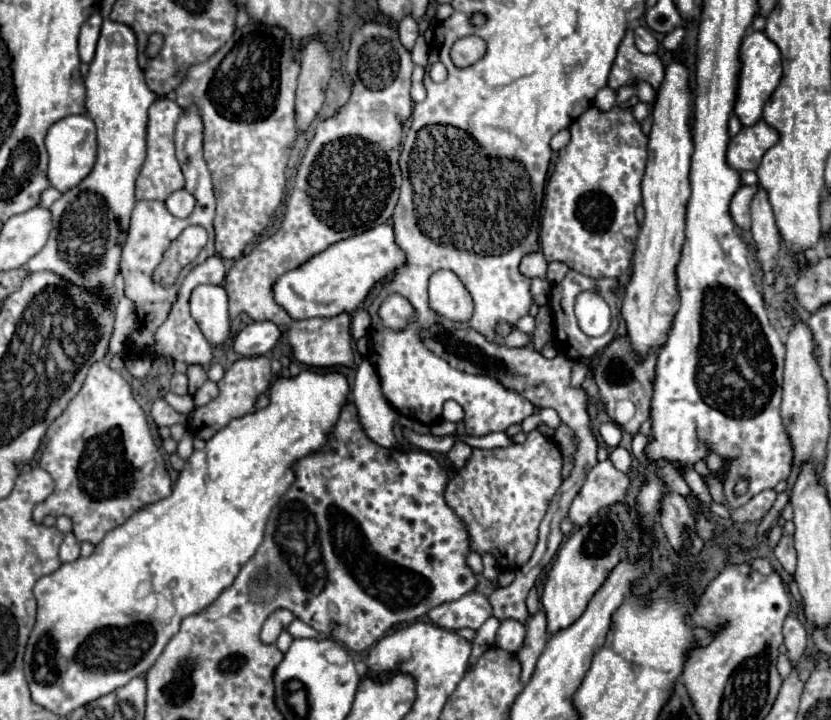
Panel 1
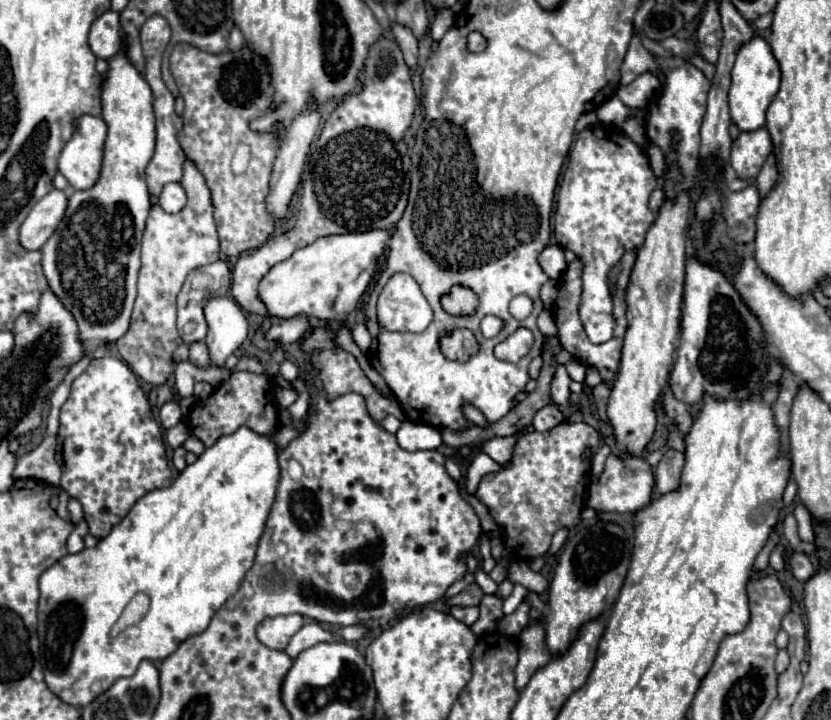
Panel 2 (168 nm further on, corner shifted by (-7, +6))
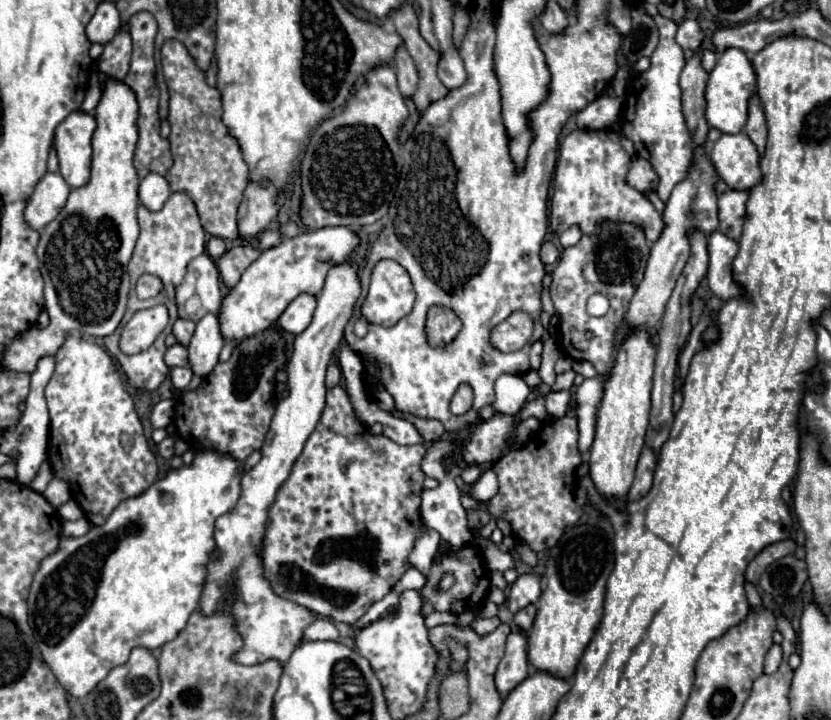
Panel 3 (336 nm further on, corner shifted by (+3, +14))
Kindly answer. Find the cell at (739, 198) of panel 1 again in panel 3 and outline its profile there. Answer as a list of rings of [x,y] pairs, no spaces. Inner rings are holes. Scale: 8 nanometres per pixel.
[[[726,190],[718,196],[718,216],[720,216],[720,232],[728,234],[728,238],[738,240],[742,234],[744,214],[746,214],[748,192]]]

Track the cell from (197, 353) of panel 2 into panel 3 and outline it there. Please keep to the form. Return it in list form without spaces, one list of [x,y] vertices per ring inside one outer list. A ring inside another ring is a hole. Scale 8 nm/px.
[[[178,318],[176,322],[174,322],[174,336],[176,336],[176,340],[180,342],[180,344],[184,344],[184,346],[188,346],[188,342],[190,342],[190,338],[192,338],[192,334],[194,334],[194,328],[196,328],[196,324],[192,322],[192,320],[188,320],[188,318]]]

